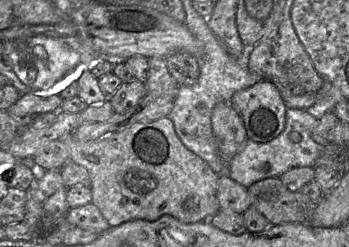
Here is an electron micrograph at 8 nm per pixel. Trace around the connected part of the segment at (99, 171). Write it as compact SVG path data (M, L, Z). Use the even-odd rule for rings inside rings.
M169 117L146 123L134 123L88 141L79 141L71 133L60 140L68 148L69 160L88 171L92 191L91 203L98 208L109 226L117 226L136 219L154 221L163 215L170 215L184 223L195 223L209 221L219 211L217 199L219 175L202 158L184 146Z

